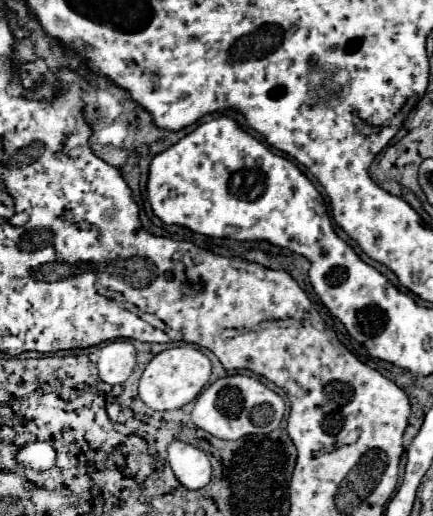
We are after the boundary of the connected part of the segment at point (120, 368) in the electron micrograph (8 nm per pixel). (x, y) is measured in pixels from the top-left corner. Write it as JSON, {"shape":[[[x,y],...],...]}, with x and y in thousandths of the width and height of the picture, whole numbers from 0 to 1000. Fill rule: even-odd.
{"shape":[[[261,661],[229,676],[229,731],[242,742],[284,742],[312,711],[312,676],[298,661]]]}

